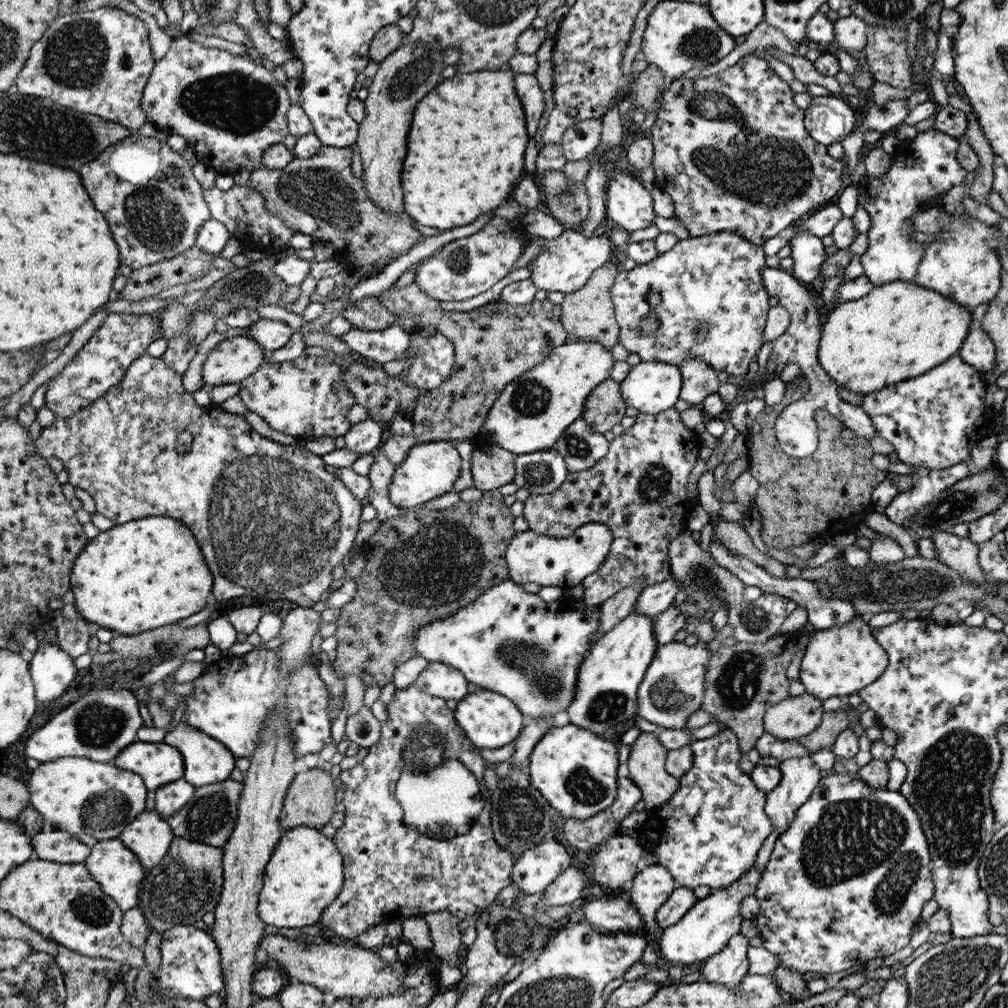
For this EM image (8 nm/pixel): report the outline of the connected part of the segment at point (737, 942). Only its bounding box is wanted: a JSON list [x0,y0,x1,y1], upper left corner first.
[669,933,750,992]

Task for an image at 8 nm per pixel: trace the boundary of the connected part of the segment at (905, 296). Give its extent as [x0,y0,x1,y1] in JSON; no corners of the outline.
[818,280,973,394]

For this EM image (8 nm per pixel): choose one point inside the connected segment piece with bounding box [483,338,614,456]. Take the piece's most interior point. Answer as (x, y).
(532, 413)

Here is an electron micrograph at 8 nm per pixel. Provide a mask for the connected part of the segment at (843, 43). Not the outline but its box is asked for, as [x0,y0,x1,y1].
[833,16,868,55]

